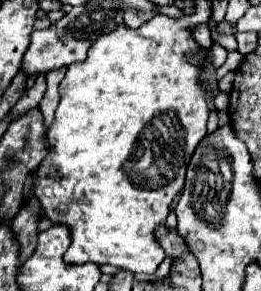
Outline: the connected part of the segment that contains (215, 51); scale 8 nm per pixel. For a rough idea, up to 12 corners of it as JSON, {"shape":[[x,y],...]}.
{"shape":[[217,42],[211,44],[211,62],[213,68],[225,62],[228,55],[223,46]]}

